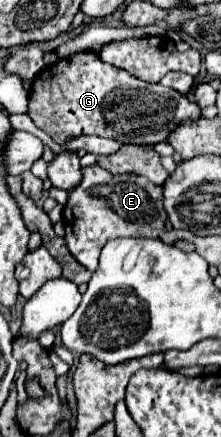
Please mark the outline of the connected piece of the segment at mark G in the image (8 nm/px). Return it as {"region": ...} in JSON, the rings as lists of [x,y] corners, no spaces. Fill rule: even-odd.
{"region":[[[81,51],[45,67],[37,75],[31,83],[27,115],[59,145],[75,135],[99,135],[119,143],[155,145],[165,141],[179,125],[197,121],[201,109],[175,89],[145,83],[125,69],[107,65],[97,53]]]}

